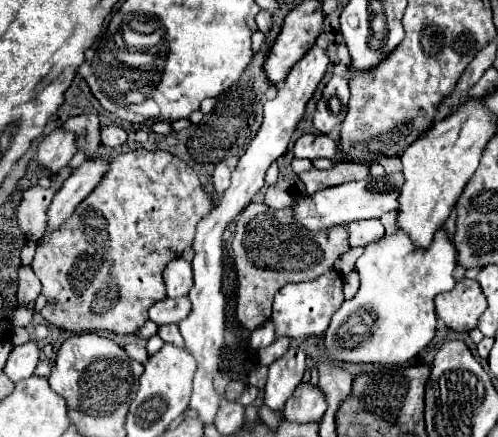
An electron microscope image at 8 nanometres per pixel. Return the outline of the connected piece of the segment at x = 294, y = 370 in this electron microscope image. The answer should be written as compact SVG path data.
M289 347L289 351L269 365L269 377L265 385L265 405L273 411L281 411L285 401L293 395L295 387L303 379L307 367L307 355L299 347Z

